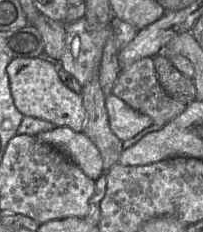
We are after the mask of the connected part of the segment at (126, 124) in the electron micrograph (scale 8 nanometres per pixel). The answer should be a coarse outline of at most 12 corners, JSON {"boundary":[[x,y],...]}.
{"boundary":[[113,94],[105,97],[111,131],[121,141],[153,124]]}

